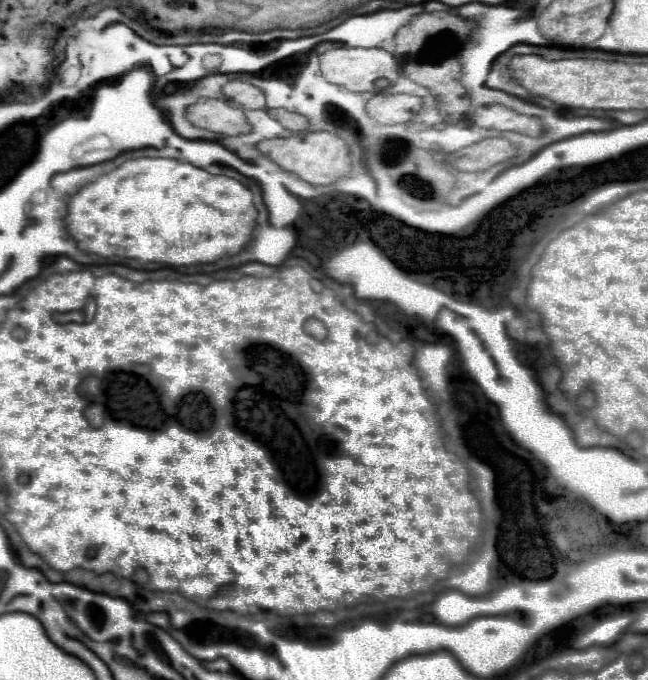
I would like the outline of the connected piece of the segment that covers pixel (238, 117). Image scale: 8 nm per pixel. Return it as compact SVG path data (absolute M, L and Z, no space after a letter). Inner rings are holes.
M201 99L189 107L187 119L195 127L209 129L219 135L243 135L251 133L251 125L241 107L231 107L223 99Z

